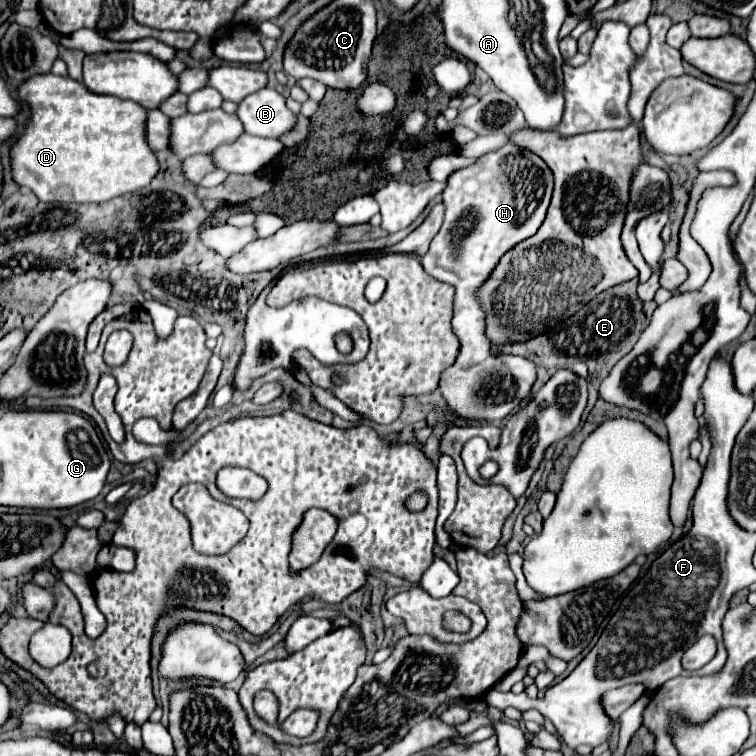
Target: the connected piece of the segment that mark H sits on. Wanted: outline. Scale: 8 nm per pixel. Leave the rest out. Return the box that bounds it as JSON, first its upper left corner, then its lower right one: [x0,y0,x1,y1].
[420,143,552,421]

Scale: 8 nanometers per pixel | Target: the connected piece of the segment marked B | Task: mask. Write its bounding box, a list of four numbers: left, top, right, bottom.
[236,87,296,139]

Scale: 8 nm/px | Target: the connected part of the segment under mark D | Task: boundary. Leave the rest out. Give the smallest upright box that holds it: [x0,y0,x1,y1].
[12,73,160,203]

